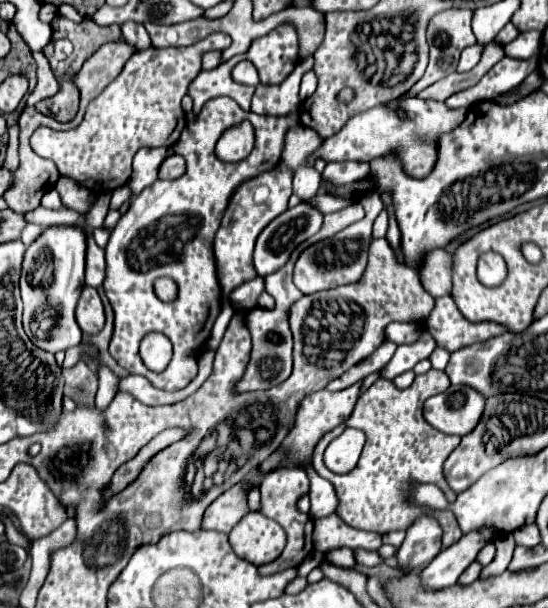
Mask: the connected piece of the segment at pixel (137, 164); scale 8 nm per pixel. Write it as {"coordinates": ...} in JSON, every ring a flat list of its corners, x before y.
{"coordinates":[[165,147,157,149,139,149,133,159,133,173,129,177,129,187,133,195,139,195,145,187,153,185,157,181,157,169,169,157,171,151]]}

